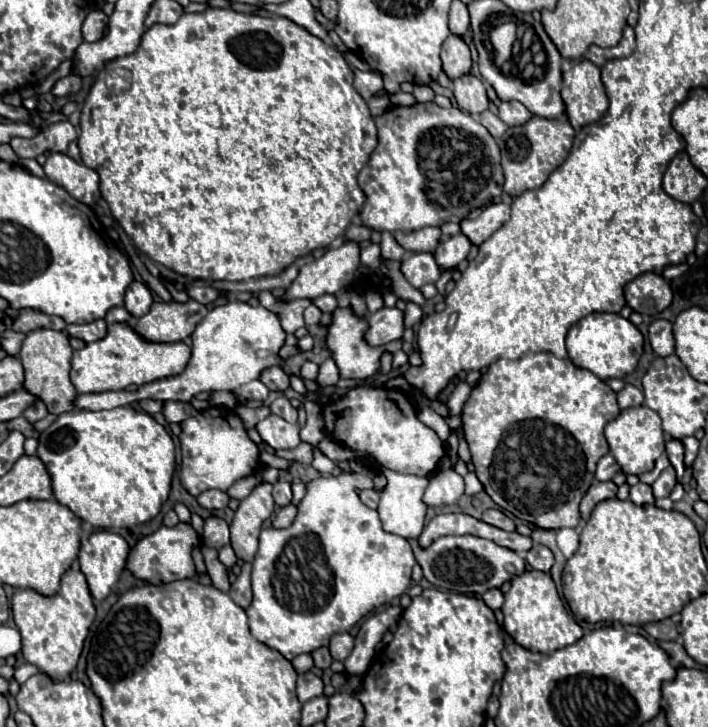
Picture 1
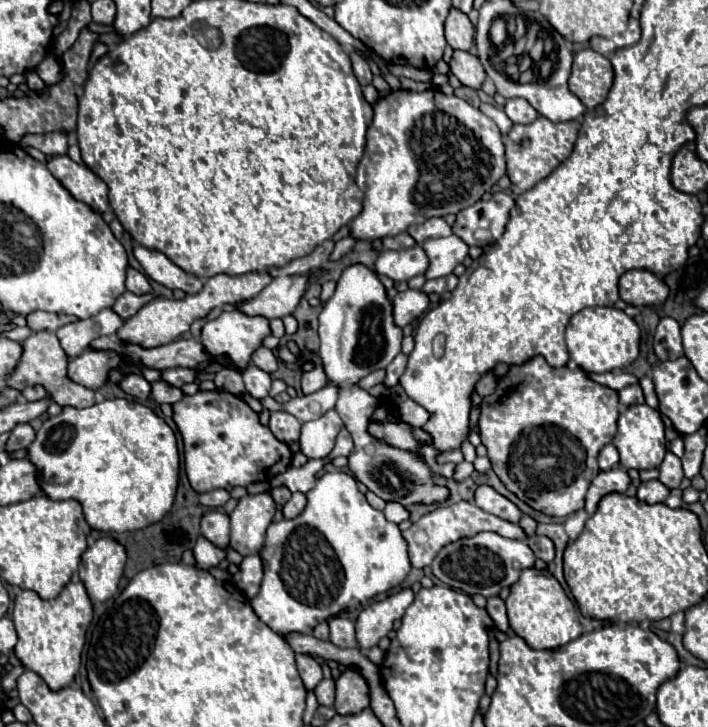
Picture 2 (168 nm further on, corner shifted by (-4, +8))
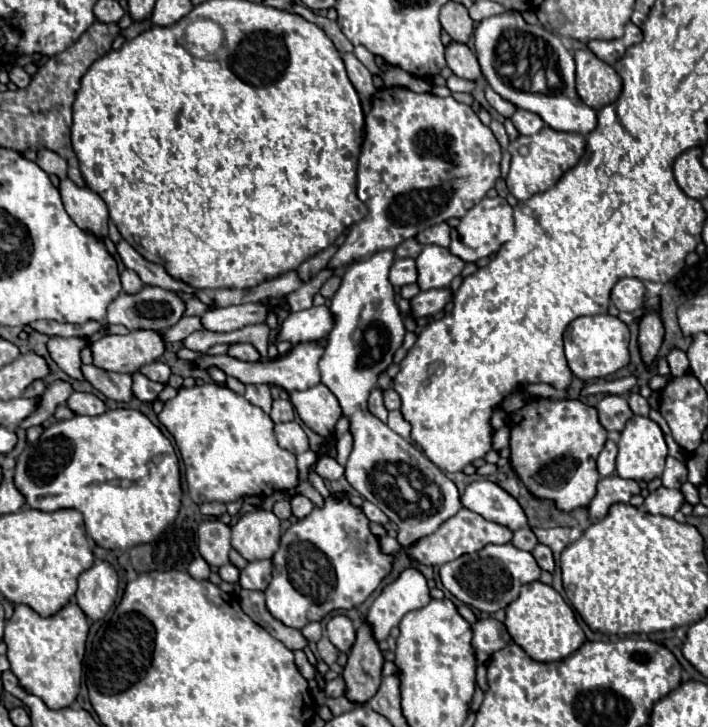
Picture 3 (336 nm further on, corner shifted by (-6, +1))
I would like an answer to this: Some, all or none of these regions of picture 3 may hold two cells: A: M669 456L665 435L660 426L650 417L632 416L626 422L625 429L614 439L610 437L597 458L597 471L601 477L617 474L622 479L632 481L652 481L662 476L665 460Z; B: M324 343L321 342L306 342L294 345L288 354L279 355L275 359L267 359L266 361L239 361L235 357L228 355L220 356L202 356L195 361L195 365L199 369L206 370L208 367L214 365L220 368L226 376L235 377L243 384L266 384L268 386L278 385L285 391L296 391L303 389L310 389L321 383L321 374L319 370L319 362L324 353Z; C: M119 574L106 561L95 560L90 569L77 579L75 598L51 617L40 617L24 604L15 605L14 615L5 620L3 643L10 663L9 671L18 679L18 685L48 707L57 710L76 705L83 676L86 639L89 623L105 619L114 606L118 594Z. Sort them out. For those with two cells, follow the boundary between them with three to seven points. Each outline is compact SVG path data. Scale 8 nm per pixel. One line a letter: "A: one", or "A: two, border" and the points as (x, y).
A: two, border (616, 439), (615, 456), (615, 473)
B: one
C: two, border (74, 599), (82, 613), (90, 621)

